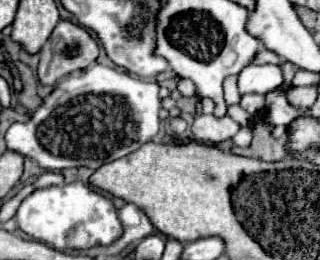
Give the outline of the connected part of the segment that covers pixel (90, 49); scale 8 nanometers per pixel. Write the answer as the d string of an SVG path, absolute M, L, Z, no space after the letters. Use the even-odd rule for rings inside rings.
M61 20L39 54L39 80L43 84L55 84L69 72L93 64L99 56L99 46L83 26Z

